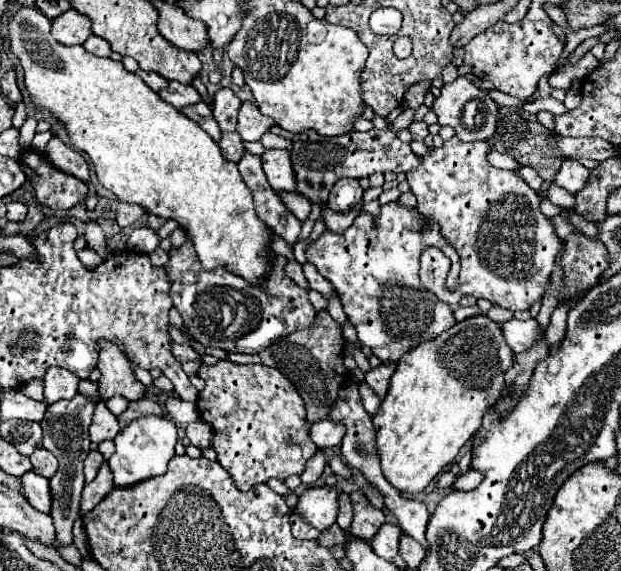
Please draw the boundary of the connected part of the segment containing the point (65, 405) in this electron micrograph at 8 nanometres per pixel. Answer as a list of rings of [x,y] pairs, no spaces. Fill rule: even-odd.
[[[77,395],[69,401],[57,401],[47,407],[41,423],[43,429],[43,447],[49,449],[57,459],[59,459],[59,469],[51,477],[49,485],[53,491],[53,511],[49,513],[55,521],[55,531],[57,531],[57,541],[61,545],[71,545],[73,543],[73,521],[77,519],[79,503],[81,503],[81,491],[85,485],[83,479],[83,459],[91,451],[91,441],[89,441],[89,425],[91,425],[91,415],[95,411],[95,403],[87,395]]]

